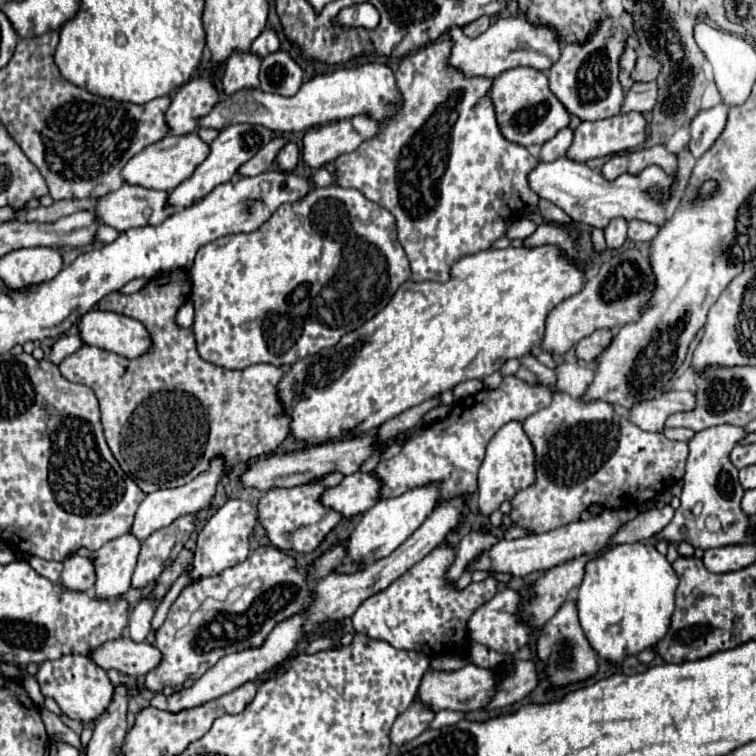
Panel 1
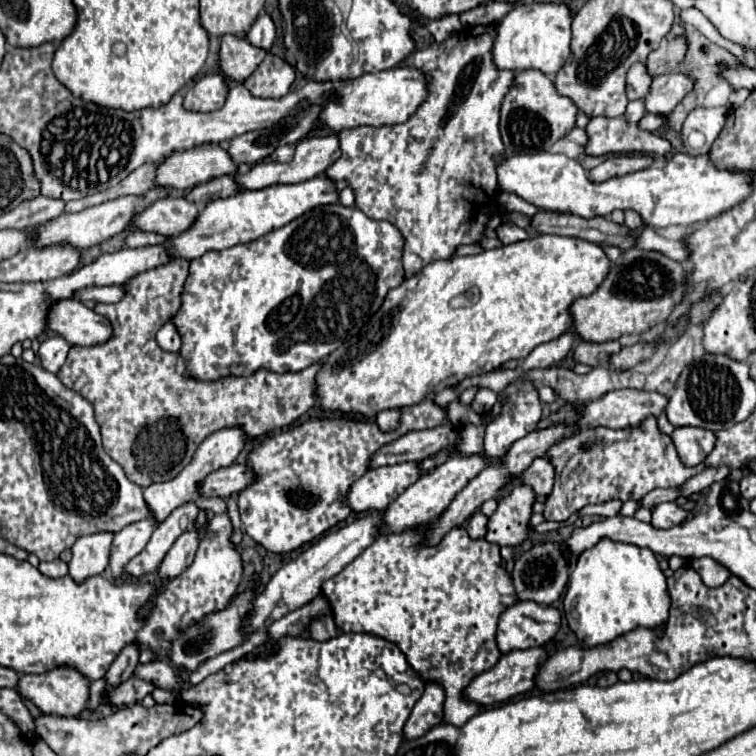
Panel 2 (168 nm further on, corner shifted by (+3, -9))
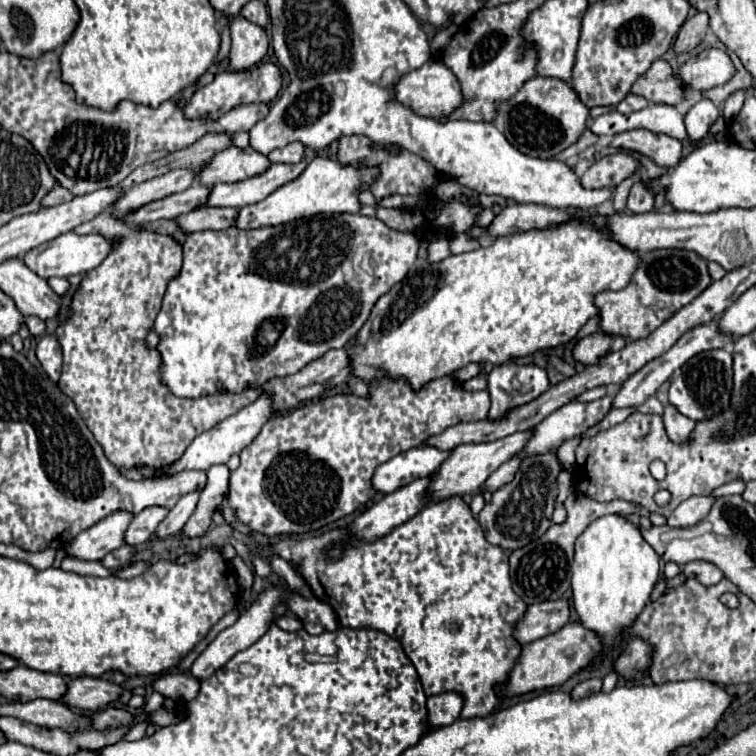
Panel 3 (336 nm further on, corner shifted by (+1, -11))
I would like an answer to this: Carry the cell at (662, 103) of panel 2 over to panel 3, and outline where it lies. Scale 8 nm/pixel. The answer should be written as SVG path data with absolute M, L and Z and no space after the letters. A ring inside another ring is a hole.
M704 49L690 61L686 61L678 75L682 77L684 85L692 91L708 91L712 87L724 85L734 75L732 59L722 49Z

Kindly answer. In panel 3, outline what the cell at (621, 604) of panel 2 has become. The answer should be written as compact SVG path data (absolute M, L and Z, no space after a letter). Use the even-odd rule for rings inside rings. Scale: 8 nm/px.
M604 515L592 521L576 539L572 563L572 599L580 623L600 637L618 635L644 609L658 581L660 557L644 541L640 527L624 515Z

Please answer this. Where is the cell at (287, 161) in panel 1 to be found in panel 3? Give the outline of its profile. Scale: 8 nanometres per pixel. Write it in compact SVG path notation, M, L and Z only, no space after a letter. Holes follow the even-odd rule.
M294 141L294 143L288 143L286 147L280 147L280 149L274 149L268 159L272 163L300 163L304 157L306 157L306 147L300 143L300 141Z

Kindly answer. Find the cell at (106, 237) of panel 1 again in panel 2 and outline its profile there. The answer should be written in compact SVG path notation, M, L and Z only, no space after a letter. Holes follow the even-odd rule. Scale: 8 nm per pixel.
M132 233L130 237L126 237L124 245L126 247L144 247L144 245L154 245L164 241L164 235L156 235L156 233Z

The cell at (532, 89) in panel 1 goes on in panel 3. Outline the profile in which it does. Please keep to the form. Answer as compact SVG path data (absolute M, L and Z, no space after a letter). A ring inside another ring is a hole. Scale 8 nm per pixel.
M536 75L528 79L508 103L504 103L498 119L502 119L502 133L518 151L540 159L552 159L578 141L586 129L588 113L588 107L566 81Z

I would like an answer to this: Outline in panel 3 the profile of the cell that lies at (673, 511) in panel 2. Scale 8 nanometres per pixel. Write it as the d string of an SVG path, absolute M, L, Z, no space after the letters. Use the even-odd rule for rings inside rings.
M714 495L688 497L668 517L668 525L670 527L692 527L692 525L700 523L702 519L706 519L706 515L708 515L708 511L712 509L714 503L716 503Z

